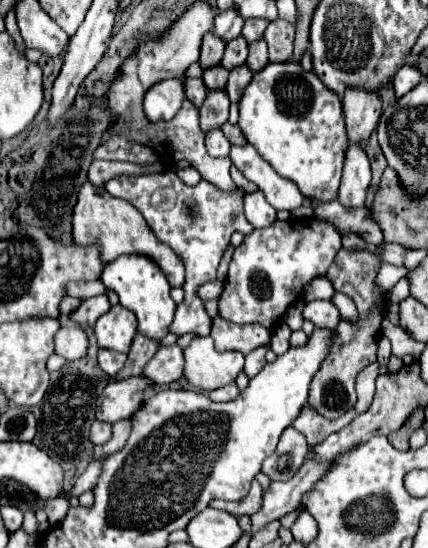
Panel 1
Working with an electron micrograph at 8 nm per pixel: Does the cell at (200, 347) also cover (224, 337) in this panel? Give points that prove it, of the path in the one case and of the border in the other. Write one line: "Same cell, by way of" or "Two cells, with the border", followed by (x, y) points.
Two cells, with the border (210, 335), (213, 337), (214, 347), (218, 351), (237, 351), (242, 352), (244, 355)

